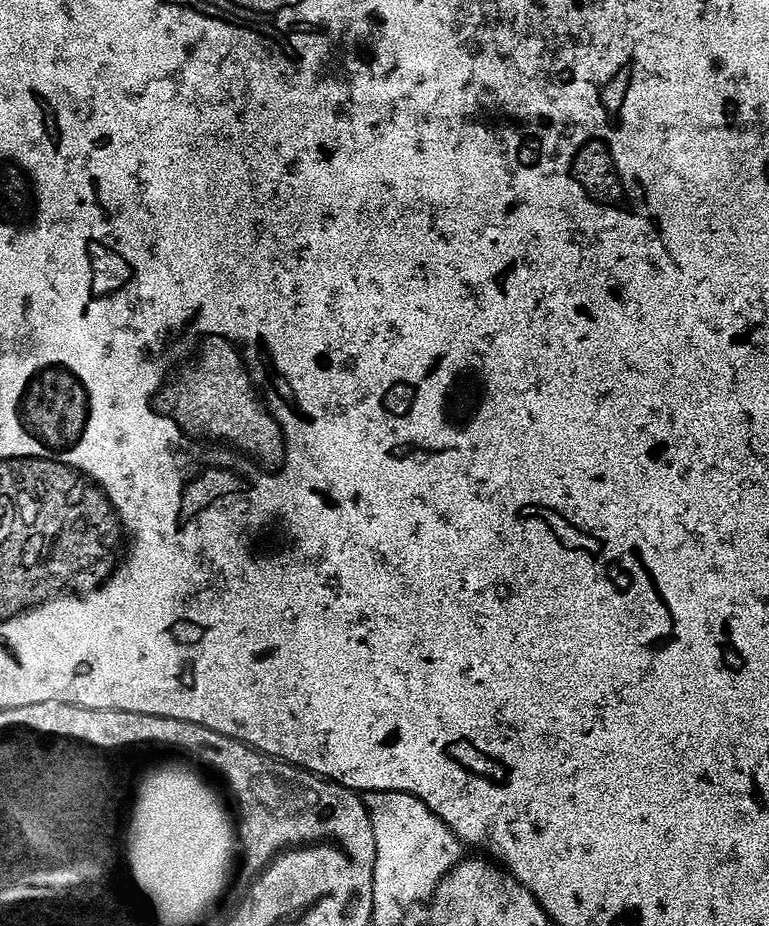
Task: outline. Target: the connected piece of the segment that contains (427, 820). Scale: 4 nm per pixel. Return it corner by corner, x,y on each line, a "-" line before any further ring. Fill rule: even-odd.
365,792
362,799
368,807
376,843
377,866
373,886
378,886
378,874
384,874
388,884
390,880
404,884
408,878
414,878
414,874
428,868
432,870
438,856
462,856
460,837
446,827
418,797
408,792

